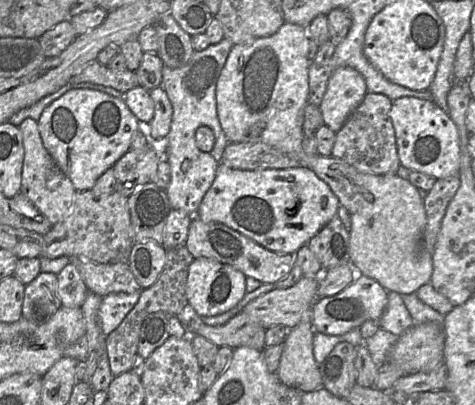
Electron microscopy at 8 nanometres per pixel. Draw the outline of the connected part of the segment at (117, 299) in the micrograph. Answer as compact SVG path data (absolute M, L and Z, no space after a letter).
M141 292L111 293L102 298L98 317L105 336L116 329L140 298Z

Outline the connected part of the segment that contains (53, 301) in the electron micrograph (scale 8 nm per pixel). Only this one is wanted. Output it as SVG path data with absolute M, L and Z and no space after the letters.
M40 272L25 286L22 318L34 323L43 323L62 307L57 282L55 274Z

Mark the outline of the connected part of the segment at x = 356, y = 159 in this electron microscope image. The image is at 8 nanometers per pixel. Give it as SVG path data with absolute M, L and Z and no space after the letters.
M367 92L342 128L336 132L331 156L344 160L362 173L397 174L400 160L395 130L390 117L391 106L392 100L387 96Z

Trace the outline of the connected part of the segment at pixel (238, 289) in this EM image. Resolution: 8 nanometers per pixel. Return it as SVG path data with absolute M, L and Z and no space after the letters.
M195 258L188 269L186 294L190 308L199 316L215 316L233 308L246 294L246 276L214 259Z

